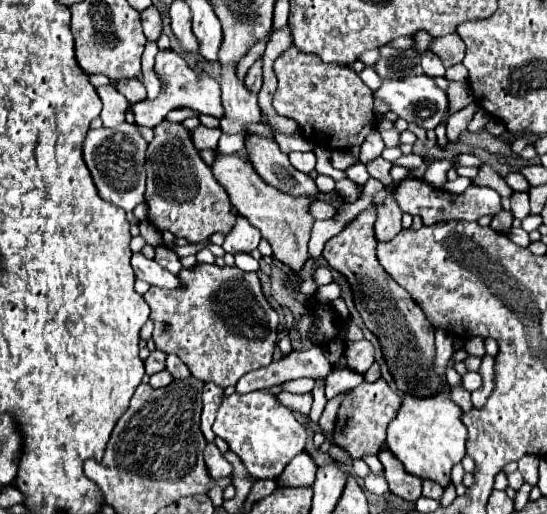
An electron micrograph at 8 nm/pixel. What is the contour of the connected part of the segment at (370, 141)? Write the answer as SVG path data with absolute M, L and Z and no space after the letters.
M374 129L374 131L366 137L366 141L362 143L362 147L360 147L360 155L358 155L358 161L360 161L362 165L368 165L370 161L378 159L378 157L382 155L382 151L384 151L382 137L380 137L378 129Z

